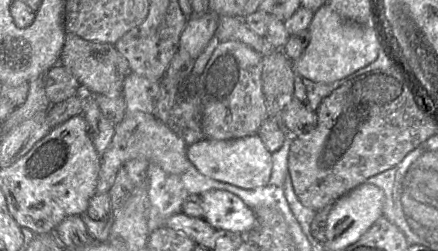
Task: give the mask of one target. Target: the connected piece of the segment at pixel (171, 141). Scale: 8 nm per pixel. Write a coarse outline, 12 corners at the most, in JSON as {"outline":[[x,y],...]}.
{"outline":[[135,112],[116,125],[101,156],[96,194],[129,160],[166,173],[193,166],[187,144],[154,114]]}

